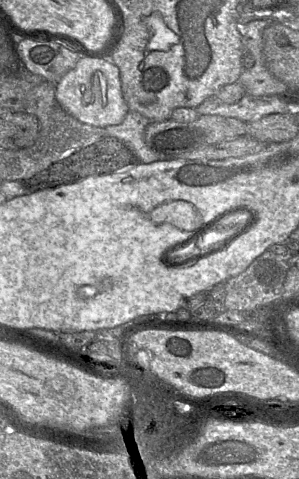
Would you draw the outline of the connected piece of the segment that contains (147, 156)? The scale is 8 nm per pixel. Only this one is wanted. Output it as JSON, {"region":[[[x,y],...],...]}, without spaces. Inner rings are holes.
{"region":[[[129,111],[126,115],[124,121],[119,125],[107,126],[105,127],[106,133],[118,140],[122,141],[128,146],[128,148],[134,153],[135,159],[141,163],[152,163],[162,160],[171,160],[170,157],[176,156],[167,156],[164,153],[158,153],[149,148],[145,142],[145,130],[151,121],[143,116],[142,114],[136,111]]]}

